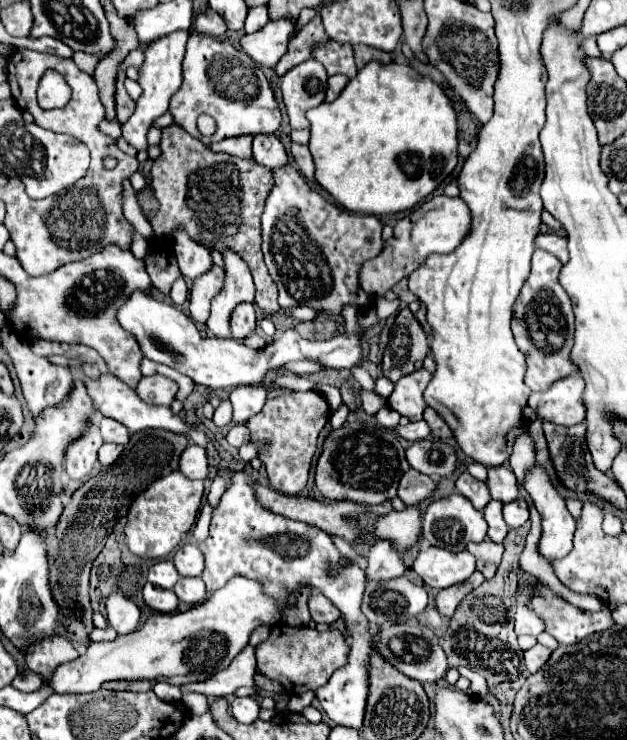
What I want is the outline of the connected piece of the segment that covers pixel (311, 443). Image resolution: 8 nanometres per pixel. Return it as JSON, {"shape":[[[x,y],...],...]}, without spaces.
{"shape":[[[290,392],[286,396],[272,398],[256,416],[246,422],[252,440],[268,442],[268,446],[260,454],[260,460],[268,470],[270,486],[284,494],[300,494],[304,490],[318,436],[326,428],[330,418],[330,408],[322,400],[322,396],[310,394],[312,392]]]}

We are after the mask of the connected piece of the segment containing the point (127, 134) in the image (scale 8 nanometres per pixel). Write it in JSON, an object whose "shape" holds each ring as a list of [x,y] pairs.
{"shape":[[[174,32],[170,36],[164,36],[152,42],[148,48],[144,48],[146,60],[140,66],[140,80],[138,80],[144,92],[136,102],[136,112],[132,114],[132,118],[126,124],[122,124],[122,136],[138,150],[148,150],[148,142],[146,142],[148,128],[152,128],[156,118],[168,112],[170,98],[182,84],[182,58],[184,58],[188,36],[190,36],[188,32]]]}

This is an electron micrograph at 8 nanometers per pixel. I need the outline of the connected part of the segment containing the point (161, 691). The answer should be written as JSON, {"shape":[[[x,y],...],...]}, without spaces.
{"shape":[[[158,682],[158,684],[154,684],[152,690],[154,690],[154,694],[156,694],[160,700],[170,702],[170,704],[176,704],[176,702],[182,700],[180,688],[178,688],[178,686],[172,686],[172,684],[168,684],[168,682]]]}

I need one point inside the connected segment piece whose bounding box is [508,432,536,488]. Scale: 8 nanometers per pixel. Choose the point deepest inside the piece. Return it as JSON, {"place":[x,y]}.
{"place":[522,458]}

